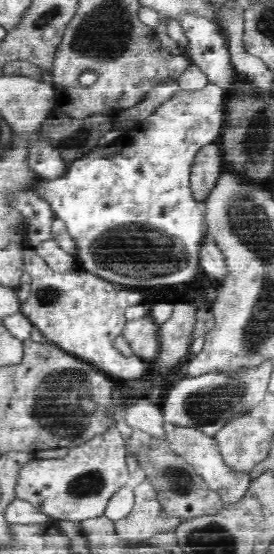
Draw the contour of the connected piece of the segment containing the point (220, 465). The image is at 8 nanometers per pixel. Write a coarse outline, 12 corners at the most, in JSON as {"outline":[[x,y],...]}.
{"outline":[[165,424],[168,442],[225,505],[239,503],[249,471],[226,464],[215,436]]}

